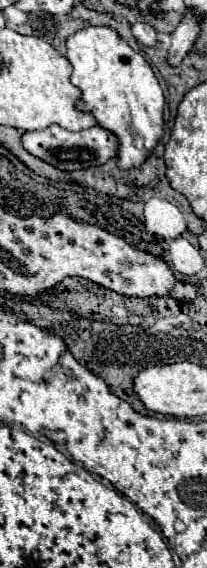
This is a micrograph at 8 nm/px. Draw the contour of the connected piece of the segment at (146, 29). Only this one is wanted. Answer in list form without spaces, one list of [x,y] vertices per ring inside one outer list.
[[[136,22],[136,24],[132,26],[132,34],[134,34],[134,38],[136,38],[142,46],[148,46],[148,48],[154,48],[154,46],[156,46],[156,30],[154,30],[150,24]]]

